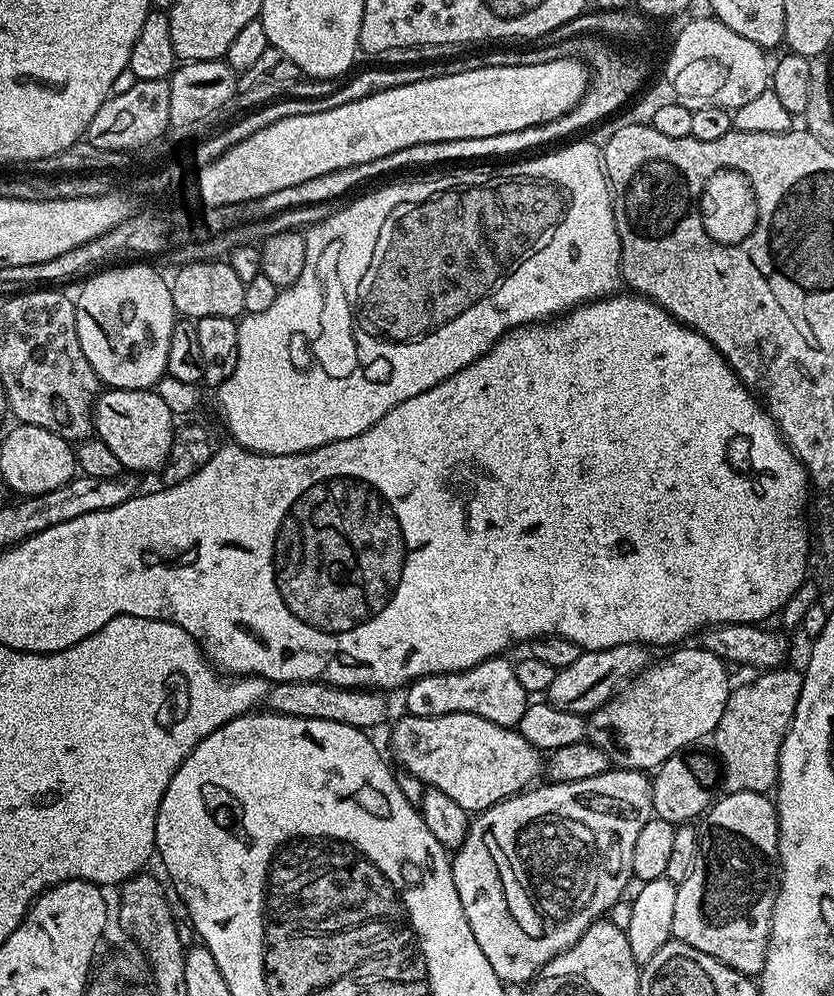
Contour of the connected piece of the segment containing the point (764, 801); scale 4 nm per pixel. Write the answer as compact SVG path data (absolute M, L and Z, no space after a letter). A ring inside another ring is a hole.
M730 792L709 807L699 825L700 853L694 870L677 887L674 898L672 939L681 940L710 958L718 958L743 976L759 977L768 957L768 935L776 891L780 889L780 855L778 854L778 818L776 805L763 792Z

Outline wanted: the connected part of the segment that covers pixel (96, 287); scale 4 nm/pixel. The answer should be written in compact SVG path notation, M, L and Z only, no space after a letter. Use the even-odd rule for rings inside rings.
M127 262L119 266L108 266L103 270L97 271L97 276L92 276L80 288L80 293L75 293L76 302L76 321L78 322L78 342L82 342L82 354L86 354L86 362L94 366L94 372L98 374L101 385L108 388L125 388L126 390L138 390L139 388L155 389L157 384L168 371L168 355L170 354L170 334L174 330L178 313L174 306L172 290L167 279L164 280L151 268L148 262Z

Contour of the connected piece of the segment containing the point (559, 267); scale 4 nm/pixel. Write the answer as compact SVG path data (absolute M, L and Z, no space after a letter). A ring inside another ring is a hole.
M576 138L563 146L557 147L552 150L557 150L557 152L552 152L549 156L536 154L531 158L521 159L519 162L505 163L508 164L505 168L492 168L489 172L452 172L449 176L436 176L433 180L408 180L405 184L388 184L385 188L370 193L369 196L358 197L349 208L340 208L336 213L333 211L331 214L326 215L323 220L311 225L304 232L306 238L306 266L302 266L302 274L298 278L298 282L294 282L289 288L280 289L278 298L274 298L274 303L268 309L262 310L262 314L245 315L238 323L238 362L234 366L234 374L230 374L230 378L226 378L226 382L222 382L218 389L220 408L224 411L224 420L228 423L229 434L232 435L229 437L240 447L248 449L249 452L261 452L263 456L285 456L286 454L309 452L318 446L326 446L330 442L354 438L358 434L370 430L370 426L374 426L374 422L378 422L390 410L394 410L394 406L398 406L398 402L406 402L406 398L414 398L418 394L438 386L438 382L449 380L454 374L458 374L458 370L470 366L470 362L474 362L482 354L489 352L513 328L522 328L526 324L544 322L549 318L567 314L572 309L579 308L581 304L588 303L589 300L598 300L601 296L613 295L619 289L616 287L621 287L622 277L620 274L620 239L614 222L612 189L609 188L608 176L604 173L601 149L597 145L595 148L588 140L580 139L584 138Z

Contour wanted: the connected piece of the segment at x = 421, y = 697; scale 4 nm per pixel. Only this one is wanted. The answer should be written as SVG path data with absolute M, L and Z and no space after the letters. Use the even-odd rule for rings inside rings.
M503 655L491 656L486 662L465 672L430 674L407 685L403 693L409 716L441 716L442 714L478 714L503 728L516 728L522 714L526 714L530 693L522 690L516 677L515 663Z

